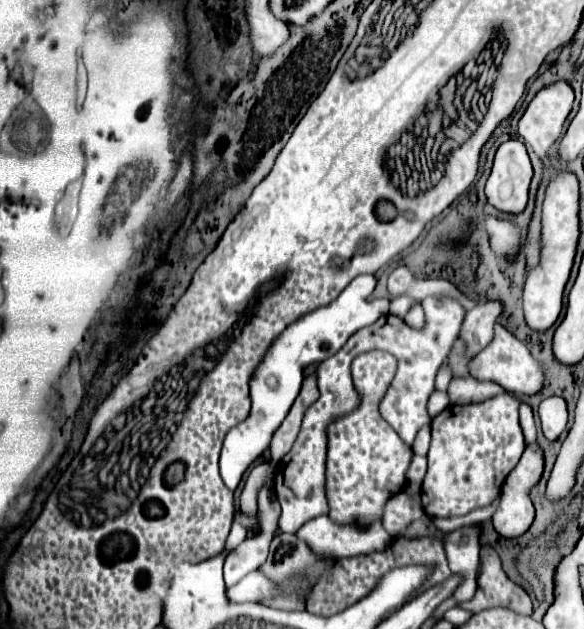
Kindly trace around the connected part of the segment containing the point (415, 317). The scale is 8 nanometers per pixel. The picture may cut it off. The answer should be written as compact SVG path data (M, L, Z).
M417 305L417 307L413 307L413 309L407 313L405 321L407 321L407 325L409 325L409 327L423 329L423 325L425 325L425 315L423 315L423 309L421 309L419 305Z

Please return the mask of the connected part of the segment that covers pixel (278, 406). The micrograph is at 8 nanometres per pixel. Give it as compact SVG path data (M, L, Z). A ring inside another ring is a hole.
M359 275L345 291L325 307L311 311L309 315L301 315L291 327L287 327L279 335L279 351L275 351L275 343L271 343L267 355L261 359L259 367L255 367L255 375L249 383L249 397L251 397L251 413L245 421L235 425L223 441L221 449L221 477L223 483L235 491L245 469L269 447L271 435L283 423L285 415L289 413L295 397L299 395L305 369L315 365L317 361L325 361L335 355L343 343L359 329L375 323L381 315L389 313L389 299L373 297L377 279L373 275Z

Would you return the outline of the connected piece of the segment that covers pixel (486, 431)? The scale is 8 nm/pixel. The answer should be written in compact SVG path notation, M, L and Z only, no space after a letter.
M499 393L481 403L449 405L433 419L433 439L427 453L427 473L423 479L421 501L429 517L453 517L467 515L477 507L489 505L499 493L507 475L515 469L515 463L525 451L525 437L519 425L519 401L511 393Z

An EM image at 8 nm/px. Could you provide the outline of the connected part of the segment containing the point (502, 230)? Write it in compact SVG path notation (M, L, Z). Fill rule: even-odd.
M485 215L483 225L489 231L493 253L513 259L519 251L519 229L513 225L513 221L511 219L495 219L495 217Z

